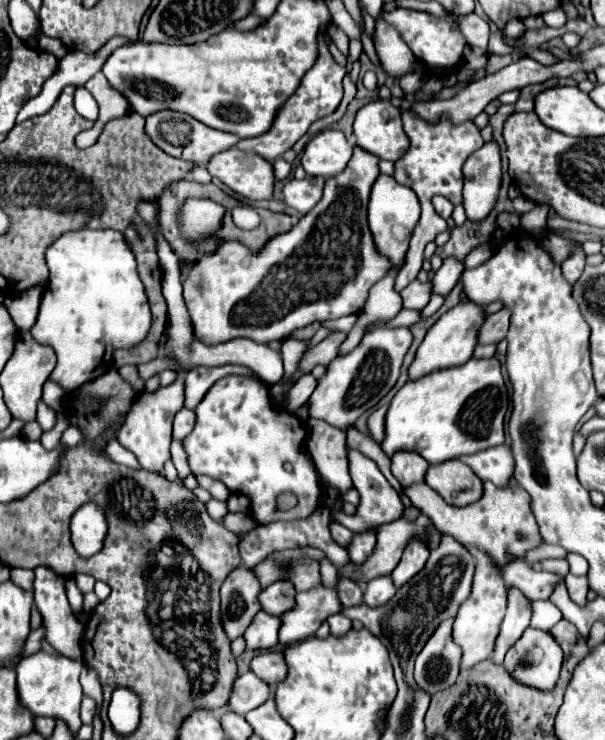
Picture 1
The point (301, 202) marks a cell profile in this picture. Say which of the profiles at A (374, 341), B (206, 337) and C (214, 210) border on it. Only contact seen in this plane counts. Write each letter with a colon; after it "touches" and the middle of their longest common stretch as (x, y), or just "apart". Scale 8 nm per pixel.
A: apart
B: touches (319, 199)
C: apart

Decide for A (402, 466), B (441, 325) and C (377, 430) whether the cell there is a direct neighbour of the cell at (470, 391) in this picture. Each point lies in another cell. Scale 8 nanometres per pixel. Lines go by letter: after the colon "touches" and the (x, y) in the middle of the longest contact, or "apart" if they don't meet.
A: touches (413, 452)
B: touches (441, 368)
C: touches (384, 424)

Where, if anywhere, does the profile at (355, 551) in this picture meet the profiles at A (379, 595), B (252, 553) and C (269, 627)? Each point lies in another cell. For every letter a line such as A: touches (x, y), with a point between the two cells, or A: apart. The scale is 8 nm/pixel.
A: apart
B: touches (347, 555)
C: apart

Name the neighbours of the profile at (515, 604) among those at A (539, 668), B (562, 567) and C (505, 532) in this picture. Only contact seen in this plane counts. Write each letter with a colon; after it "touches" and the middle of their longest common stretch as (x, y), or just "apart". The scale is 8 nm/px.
A: touches (513, 644)
B: apart
C: touches (501, 622)

